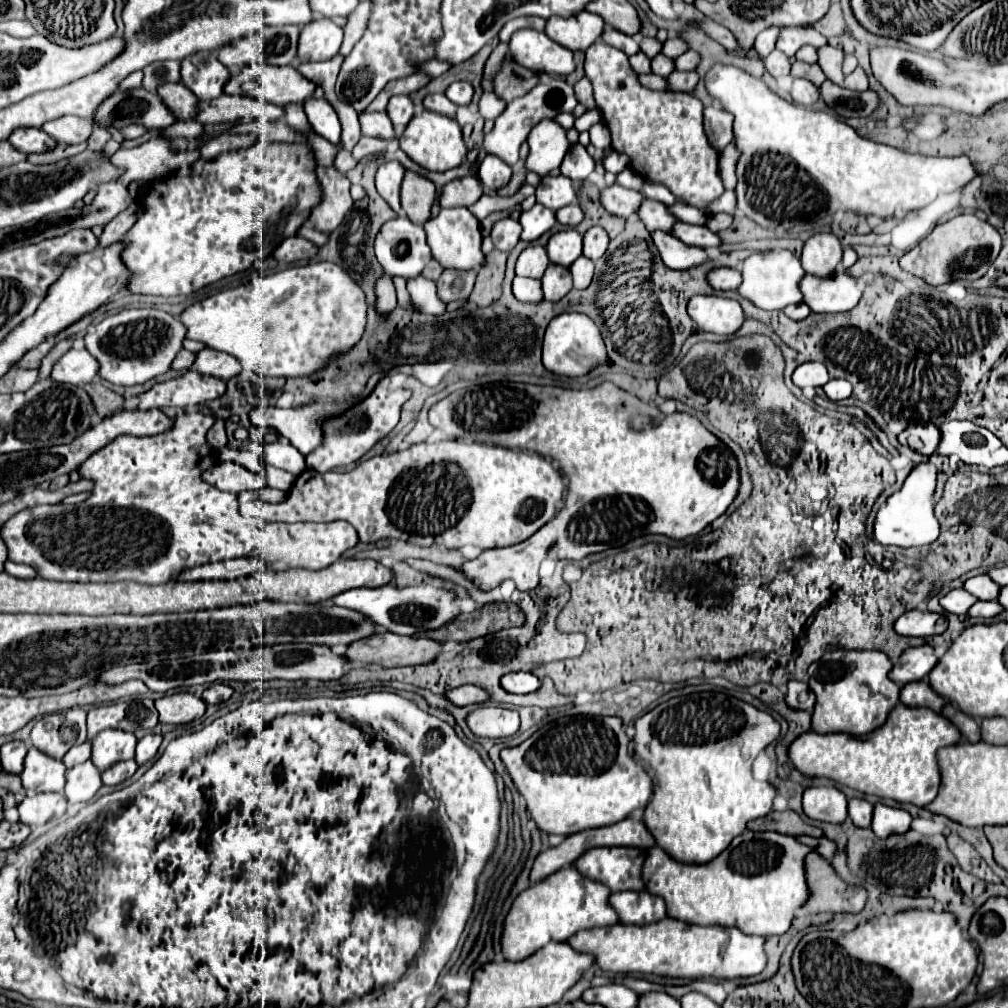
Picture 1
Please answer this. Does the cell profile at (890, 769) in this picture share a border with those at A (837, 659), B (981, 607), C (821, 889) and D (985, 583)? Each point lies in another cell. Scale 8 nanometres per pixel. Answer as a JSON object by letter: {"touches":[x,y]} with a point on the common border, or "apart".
{"A":{"touches":[855,734]},"B":"apart","C":"apart","D":"apart"}

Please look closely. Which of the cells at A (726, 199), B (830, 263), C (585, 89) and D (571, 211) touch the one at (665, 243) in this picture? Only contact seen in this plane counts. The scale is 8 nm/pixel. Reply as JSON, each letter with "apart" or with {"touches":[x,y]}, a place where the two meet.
{"A":"apart","B":"apart","C":"apart","D":"apart"}

